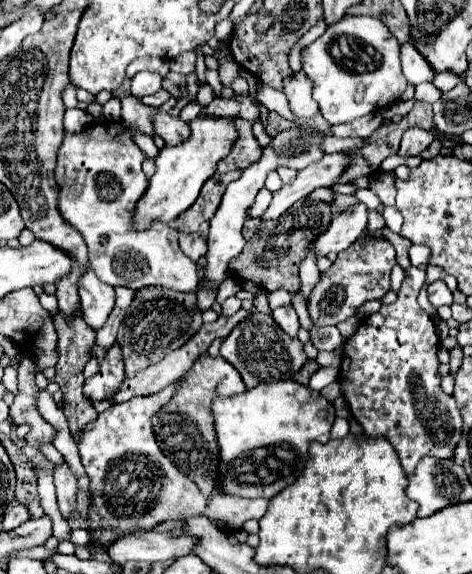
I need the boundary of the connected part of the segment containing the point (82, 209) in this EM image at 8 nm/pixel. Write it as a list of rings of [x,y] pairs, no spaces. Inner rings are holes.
[[[130,95],[122,99],[120,121],[106,125],[106,127],[98,125],[98,127],[86,127],[78,133],[64,133],[64,141],[58,149],[58,159],[56,159],[56,169],[54,169],[54,179],[60,187],[58,211],[64,217],[64,221],[72,225],[84,237],[90,249],[90,267],[100,277],[100,281],[106,281],[112,287],[122,285],[122,287],[142,289],[150,285],[162,285],[174,291],[196,291],[198,281],[200,281],[198,267],[190,257],[186,257],[180,251],[178,229],[164,225],[164,223],[154,223],[148,231],[132,231],[130,227],[132,211],[148,187],[148,179],[142,171],[142,161],[146,159],[146,155],[134,143],[134,135],[138,131],[154,135],[154,125],[150,117],[154,117],[156,111],[158,111],[156,107],[148,107]]]

